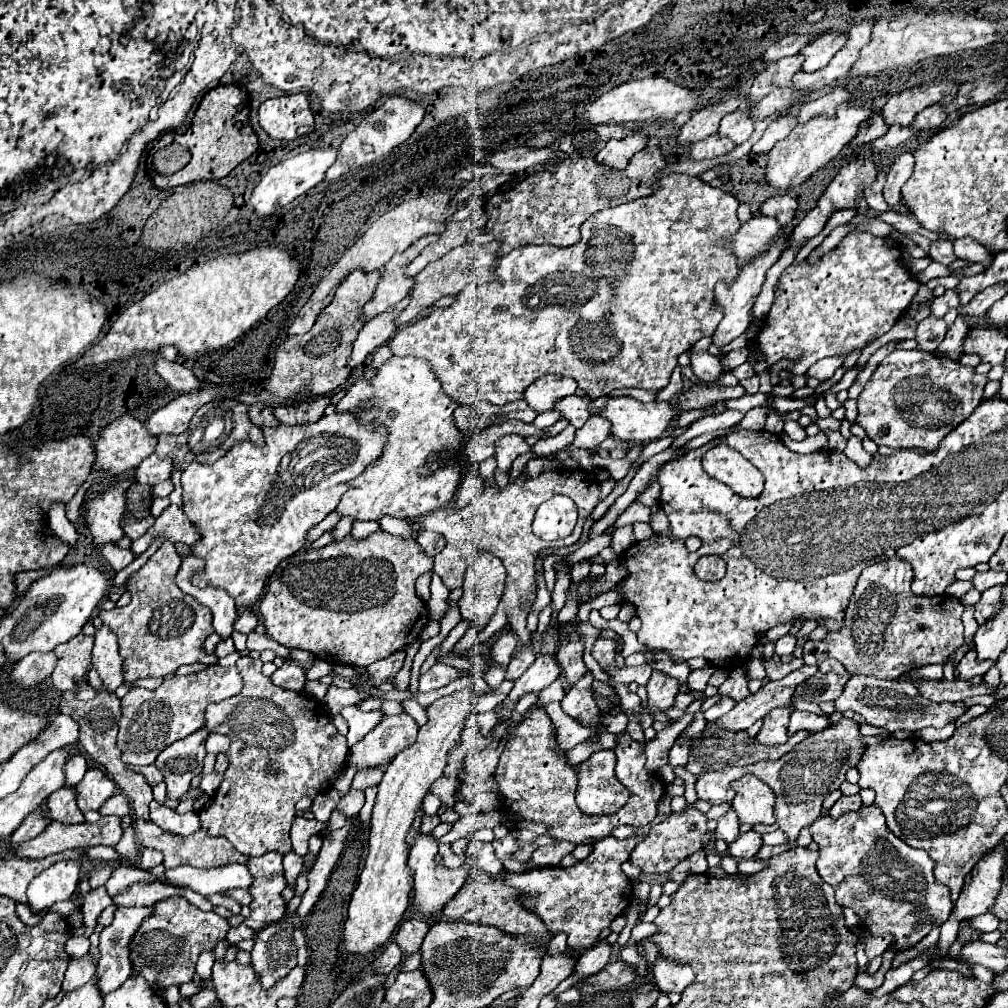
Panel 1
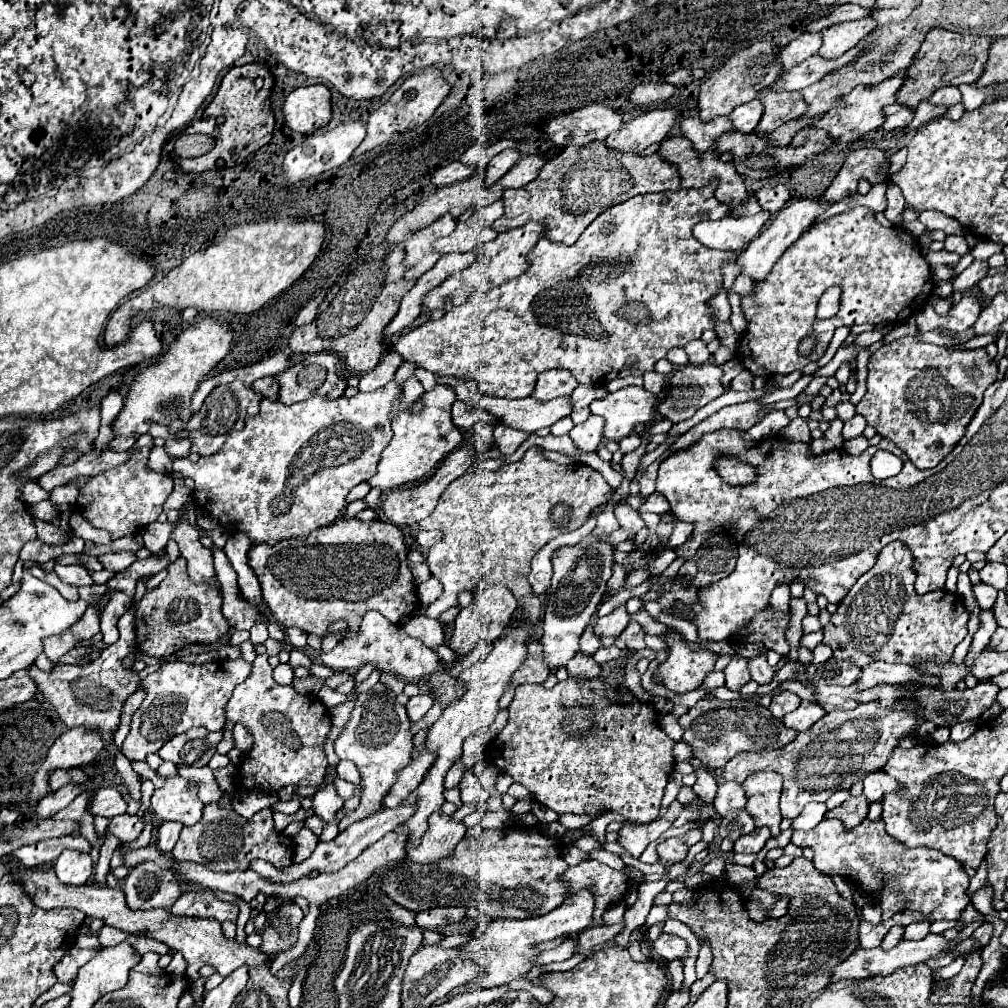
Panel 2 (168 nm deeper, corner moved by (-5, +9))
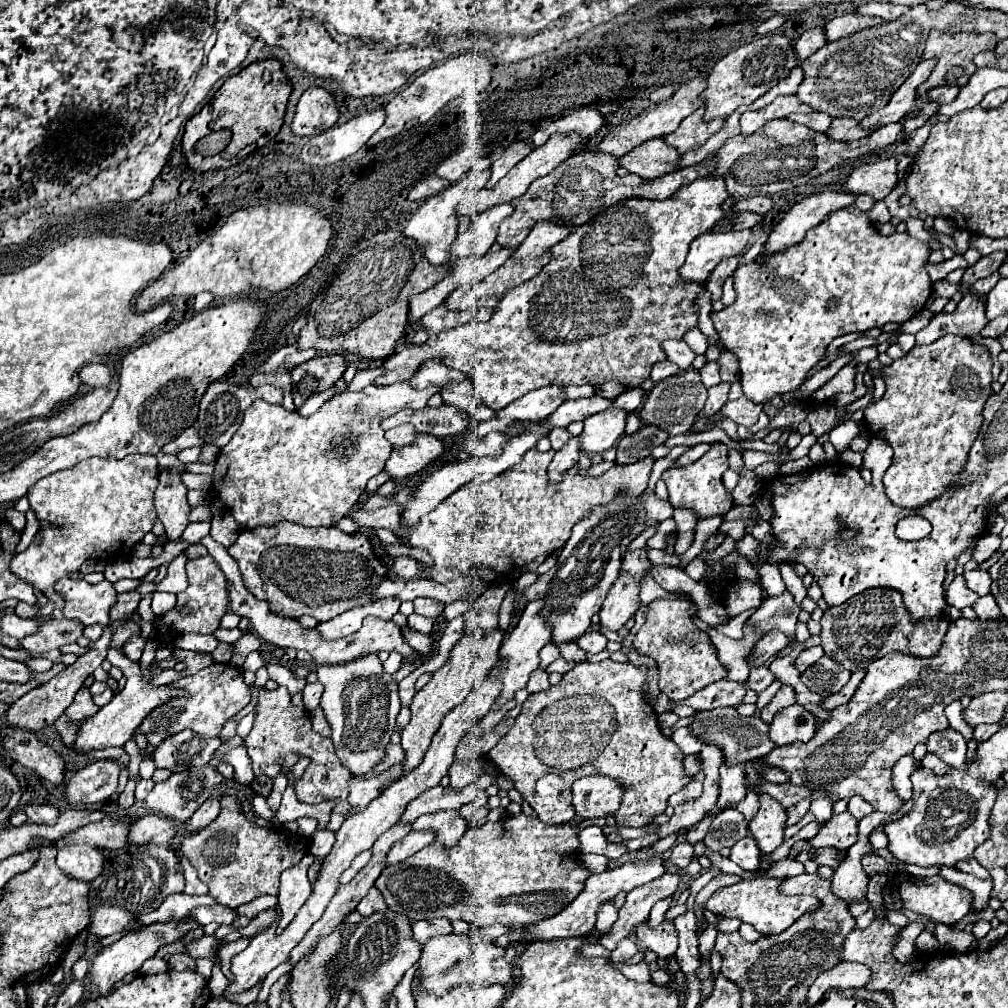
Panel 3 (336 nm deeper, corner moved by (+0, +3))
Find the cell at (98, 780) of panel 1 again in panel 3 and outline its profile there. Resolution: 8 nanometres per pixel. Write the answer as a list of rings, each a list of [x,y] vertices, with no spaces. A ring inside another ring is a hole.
[[[31,805],[27,807],[27,817],[31,819],[31,823],[47,823],[47,825],[53,825],[59,817],[57,813],[57,807],[49,807],[49,805]]]

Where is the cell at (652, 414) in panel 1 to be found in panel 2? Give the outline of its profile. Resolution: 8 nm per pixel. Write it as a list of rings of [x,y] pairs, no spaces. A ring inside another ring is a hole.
[[[624,387],[600,401],[592,401],[590,409],[594,415],[604,417],[606,439],[620,441],[632,433],[636,423],[652,425],[656,419],[656,395],[648,393],[644,387]]]

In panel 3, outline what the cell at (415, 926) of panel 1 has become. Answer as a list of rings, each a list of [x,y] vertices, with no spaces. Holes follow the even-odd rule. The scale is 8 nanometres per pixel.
[[[373,887],[373,889],[361,899],[361,903],[357,905],[357,911],[359,911],[363,917],[371,917],[371,915],[377,913],[377,911],[387,911],[387,905],[385,905],[381,893],[377,891],[377,887]]]

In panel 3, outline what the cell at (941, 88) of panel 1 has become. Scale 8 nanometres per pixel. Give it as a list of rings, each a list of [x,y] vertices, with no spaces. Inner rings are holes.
[[[931,31],[929,39],[925,43],[925,51],[921,55],[923,61],[927,59],[935,59],[937,65],[931,71],[929,79],[925,81],[925,85],[921,85],[917,89],[917,97],[925,97],[929,89],[935,89],[939,85],[947,83],[947,71],[955,65],[965,67],[965,73],[961,77],[961,83],[965,83],[973,73],[975,73],[975,55],[977,53],[985,53],[995,49],[997,39],[991,33],[943,33],[943,31]]]

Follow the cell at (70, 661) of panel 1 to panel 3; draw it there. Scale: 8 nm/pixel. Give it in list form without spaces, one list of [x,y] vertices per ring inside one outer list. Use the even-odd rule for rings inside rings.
[[[60,609],[53,611],[53,617],[55,619],[49,621],[49,625],[41,625],[41,633],[25,637],[25,641],[21,645],[37,655],[43,655],[43,653],[59,649],[67,643],[75,643],[83,635],[85,625],[81,621],[63,617]]]

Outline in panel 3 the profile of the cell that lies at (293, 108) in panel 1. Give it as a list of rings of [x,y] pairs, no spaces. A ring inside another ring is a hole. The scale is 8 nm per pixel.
[[[311,87],[301,95],[295,107],[291,131],[297,137],[311,137],[319,131],[327,131],[329,127],[333,127],[337,117],[339,111],[333,95],[321,87]]]

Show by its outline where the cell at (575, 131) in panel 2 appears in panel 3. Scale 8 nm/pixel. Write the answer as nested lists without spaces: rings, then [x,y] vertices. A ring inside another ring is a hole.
[[[579,109],[567,117],[561,117],[541,129],[535,131],[533,135],[533,143],[535,147],[547,143],[547,139],[553,133],[579,133],[583,139],[593,137],[599,133],[599,129],[605,125],[605,117],[597,111],[597,109]]]

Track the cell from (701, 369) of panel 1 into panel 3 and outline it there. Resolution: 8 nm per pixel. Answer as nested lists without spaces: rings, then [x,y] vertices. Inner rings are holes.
[[[665,341],[663,349],[667,353],[667,359],[677,363],[681,369],[689,369],[695,359],[693,349],[685,341]]]

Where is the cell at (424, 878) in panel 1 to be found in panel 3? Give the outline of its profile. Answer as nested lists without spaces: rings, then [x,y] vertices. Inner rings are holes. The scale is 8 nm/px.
[[[437,811],[417,817],[411,827],[413,831],[433,831],[435,841],[441,843],[445,849],[451,849],[467,831],[467,819],[461,817],[457,811]]]

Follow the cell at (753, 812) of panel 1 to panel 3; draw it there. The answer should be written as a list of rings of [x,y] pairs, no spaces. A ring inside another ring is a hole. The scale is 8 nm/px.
[[[767,793],[759,795],[759,809],[749,821],[749,831],[755,837],[761,853],[771,853],[783,843],[783,825],[785,825],[785,809],[773,801]]]

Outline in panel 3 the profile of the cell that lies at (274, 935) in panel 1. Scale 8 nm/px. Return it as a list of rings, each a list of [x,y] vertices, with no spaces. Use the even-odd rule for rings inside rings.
[[[307,853],[293,869],[287,869],[281,873],[281,887],[279,887],[279,927],[277,933],[283,933],[283,929],[295,919],[301,905],[311,895],[311,885],[307,879],[307,869],[315,863],[315,855]]]

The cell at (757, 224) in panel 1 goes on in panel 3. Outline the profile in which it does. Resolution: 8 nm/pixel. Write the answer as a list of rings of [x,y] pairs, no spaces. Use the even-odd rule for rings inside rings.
[[[753,229],[743,231],[707,231],[695,237],[689,247],[685,265],[681,267],[681,277],[685,281],[705,281],[709,271],[715,269],[723,259],[741,255],[753,237]]]

